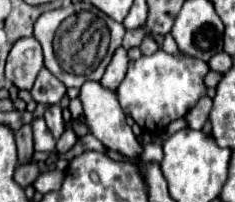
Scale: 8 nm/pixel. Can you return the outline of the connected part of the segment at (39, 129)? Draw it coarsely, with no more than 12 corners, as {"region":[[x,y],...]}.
{"region":[[33,119],[35,151],[51,153],[57,139],[45,119]]}

